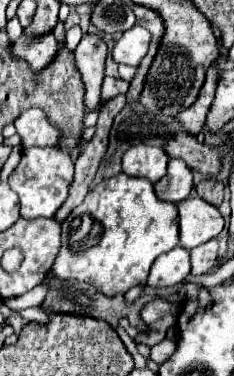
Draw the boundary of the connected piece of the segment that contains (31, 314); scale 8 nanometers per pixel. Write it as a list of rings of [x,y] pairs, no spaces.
[[[32,307],[18,312],[21,317],[28,321],[35,321],[40,325],[46,325],[48,323],[48,316],[46,312],[40,307]]]

